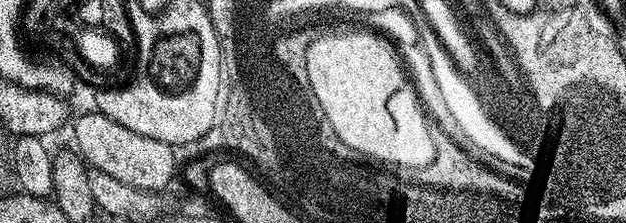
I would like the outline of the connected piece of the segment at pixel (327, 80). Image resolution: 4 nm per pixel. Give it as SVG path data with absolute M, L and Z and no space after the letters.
M322 32L310 43L307 51L307 76L315 99L334 128L335 135L362 158L385 160L389 167L402 165L405 169L424 170L435 155L431 143L431 121L424 105L417 98L413 82L394 46L384 36L369 33Z

